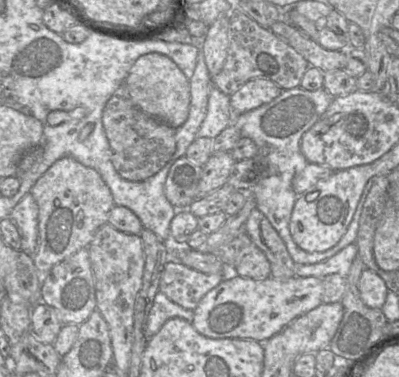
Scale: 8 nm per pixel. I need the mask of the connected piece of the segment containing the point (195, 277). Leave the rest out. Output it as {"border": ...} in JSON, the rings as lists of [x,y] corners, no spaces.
{"border":[[[171,259],[161,275],[159,291],[188,310],[195,310],[202,298],[225,280],[223,273],[205,274]]]}

